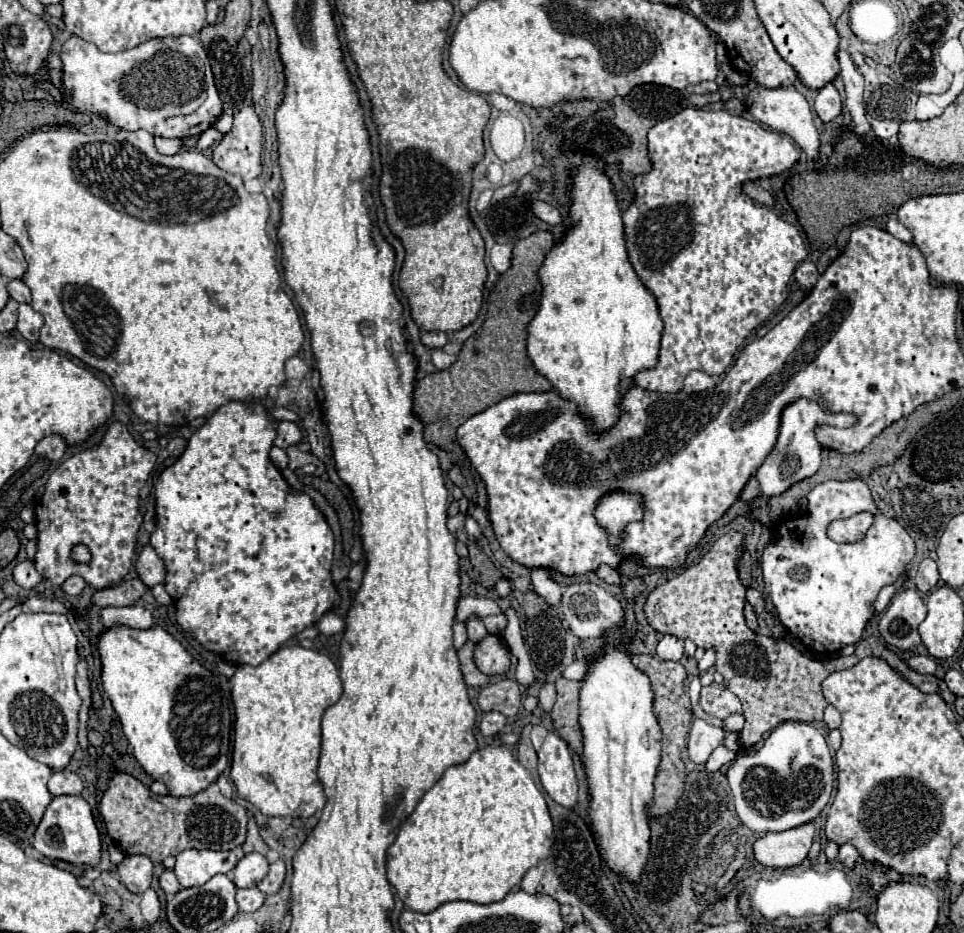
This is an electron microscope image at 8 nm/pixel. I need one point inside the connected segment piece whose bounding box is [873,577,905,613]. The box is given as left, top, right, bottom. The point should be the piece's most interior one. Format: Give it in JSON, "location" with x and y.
{"location":[887,592]}

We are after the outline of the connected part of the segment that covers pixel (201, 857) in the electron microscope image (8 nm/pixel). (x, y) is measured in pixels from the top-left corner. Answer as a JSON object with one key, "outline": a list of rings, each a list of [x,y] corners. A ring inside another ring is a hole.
{"outline":[[[185,849],[177,857],[173,867],[181,887],[205,885],[217,873],[231,873],[237,865],[233,851],[197,851]]]}

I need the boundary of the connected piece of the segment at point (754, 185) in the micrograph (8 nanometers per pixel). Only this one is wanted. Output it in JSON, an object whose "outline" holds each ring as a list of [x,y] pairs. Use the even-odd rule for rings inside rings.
{"outline":[[[747,181],[743,183],[743,193],[749,195],[753,201],[761,203],[761,205],[773,205],[773,197],[769,191],[765,191],[757,181]]]}

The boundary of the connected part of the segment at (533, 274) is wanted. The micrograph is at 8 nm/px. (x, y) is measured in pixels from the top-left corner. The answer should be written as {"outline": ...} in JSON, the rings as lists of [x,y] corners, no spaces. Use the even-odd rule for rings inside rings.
{"outline":[[[537,231],[527,239],[521,239],[513,247],[511,269],[507,269],[495,283],[487,301],[487,317],[481,329],[463,343],[457,361],[435,375],[425,375],[415,383],[413,391],[413,413],[423,423],[423,439],[431,445],[441,447],[443,451],[451,451],[455,445],[457,427],[469,417],[485,411],[487,407],[503,401],[515,393],[543,393],[551,391],[551,383],[541,377],[527,353],[525,353],[525,337],[527,323],[539,309],[541,285],[537,279],[537,269],[541,267],[545,253],[551,249],[553,237],[549,231]],[[433,377],[435,377],[435,395],[433,395]]]}

